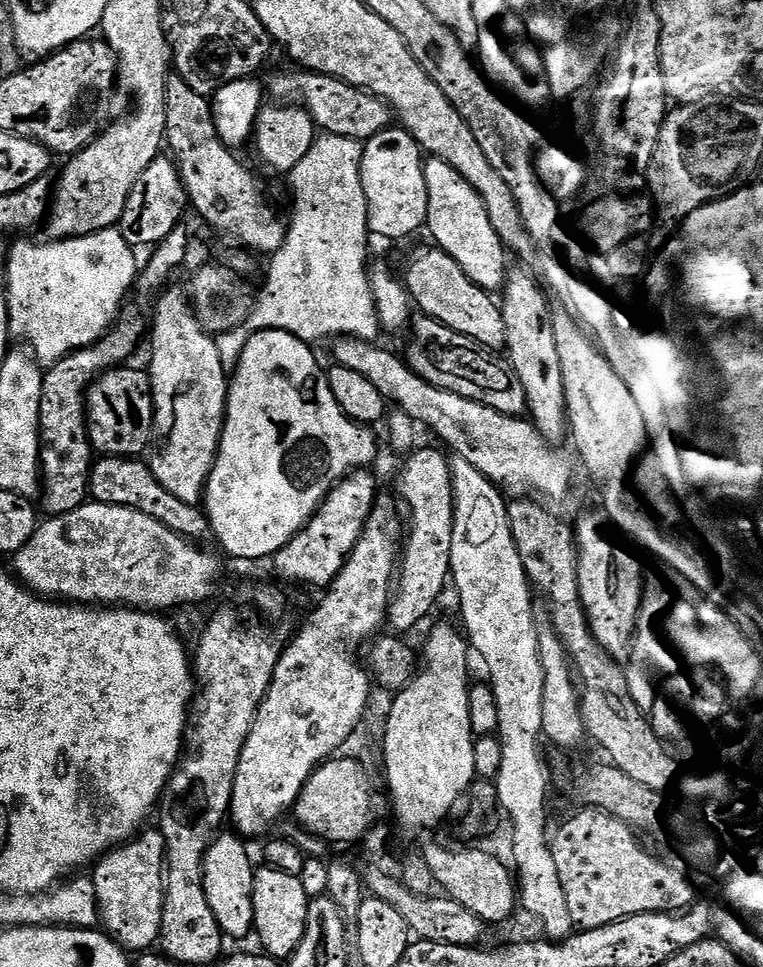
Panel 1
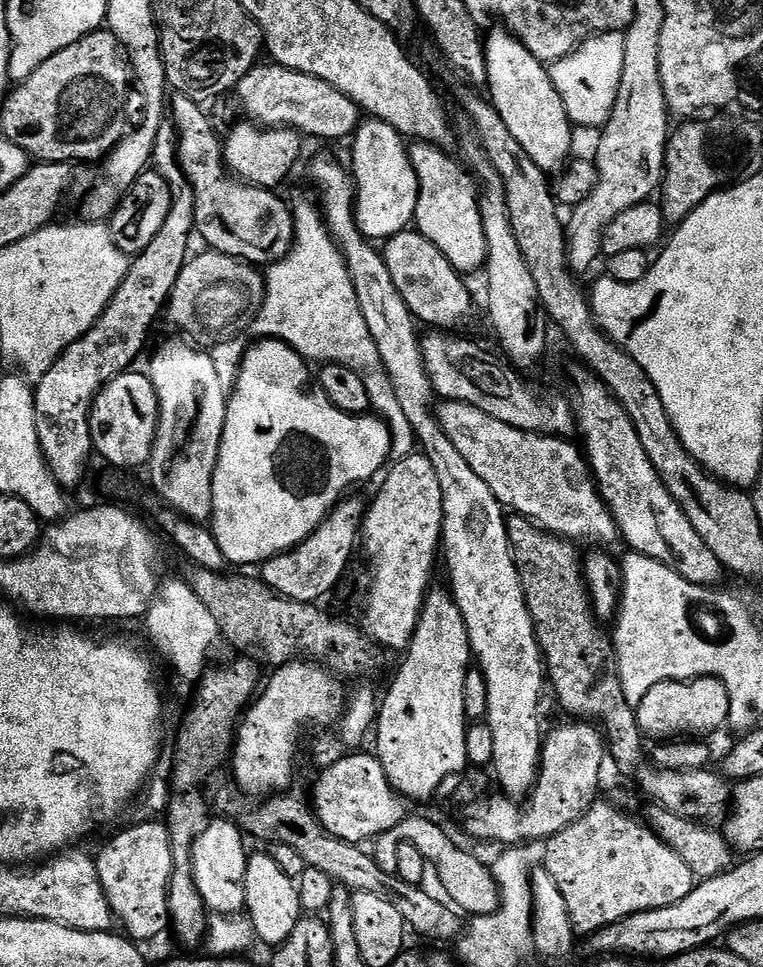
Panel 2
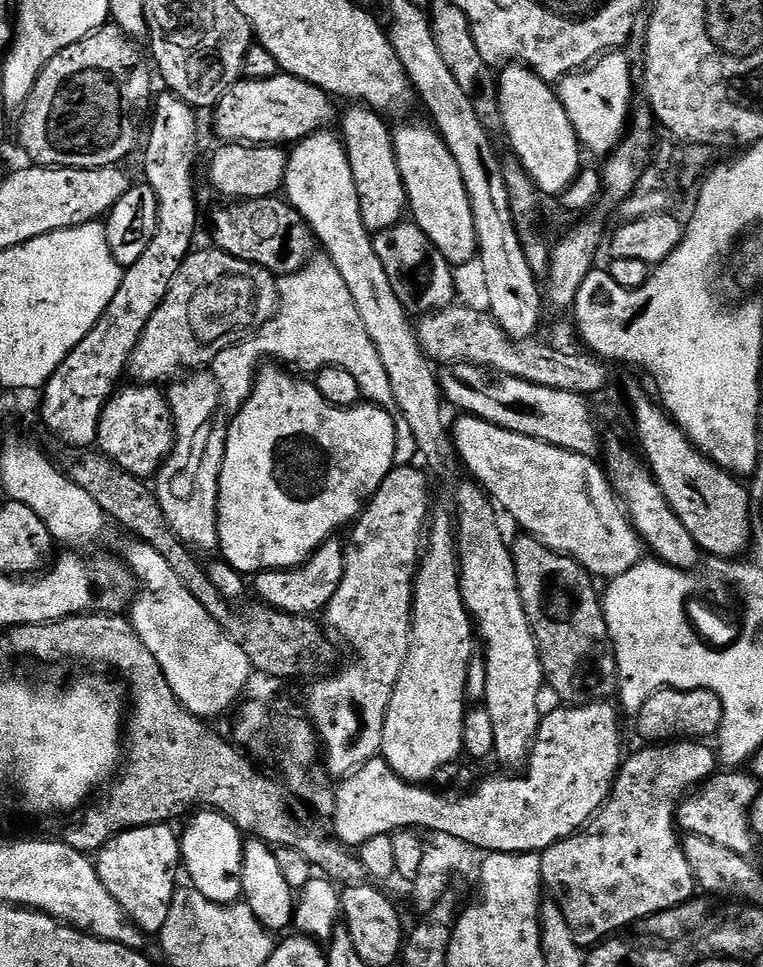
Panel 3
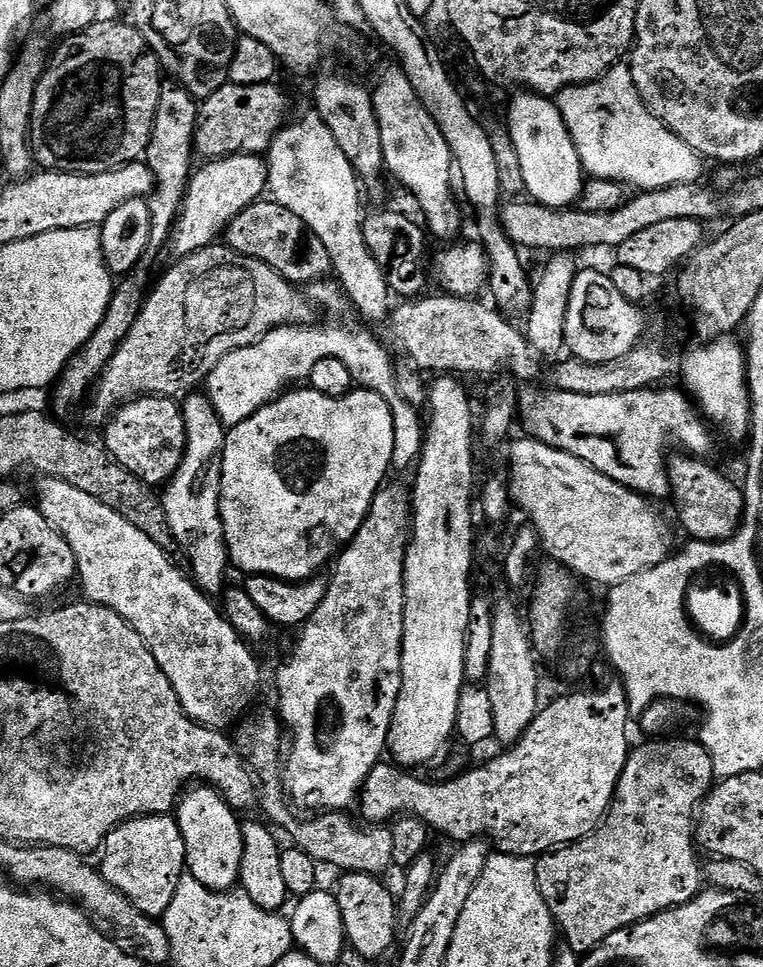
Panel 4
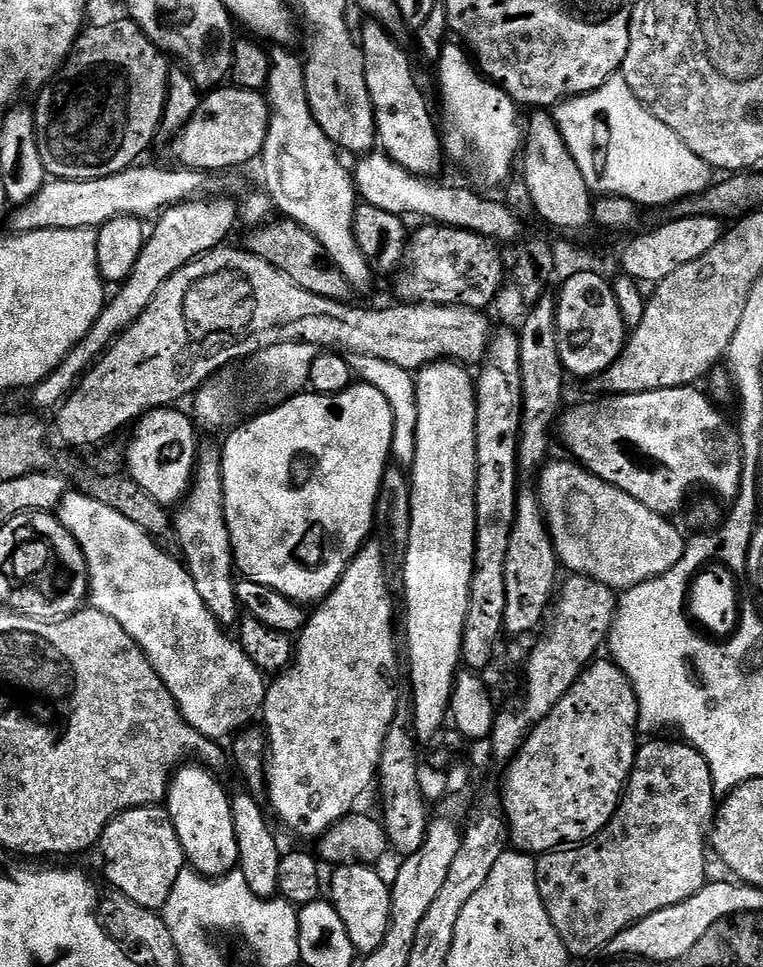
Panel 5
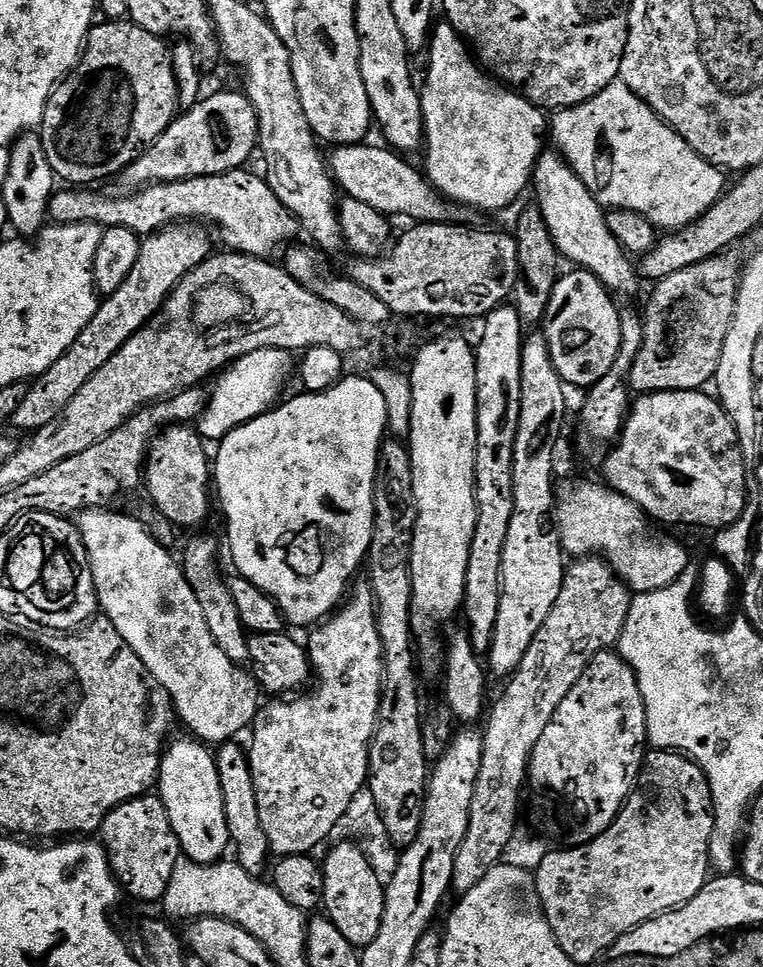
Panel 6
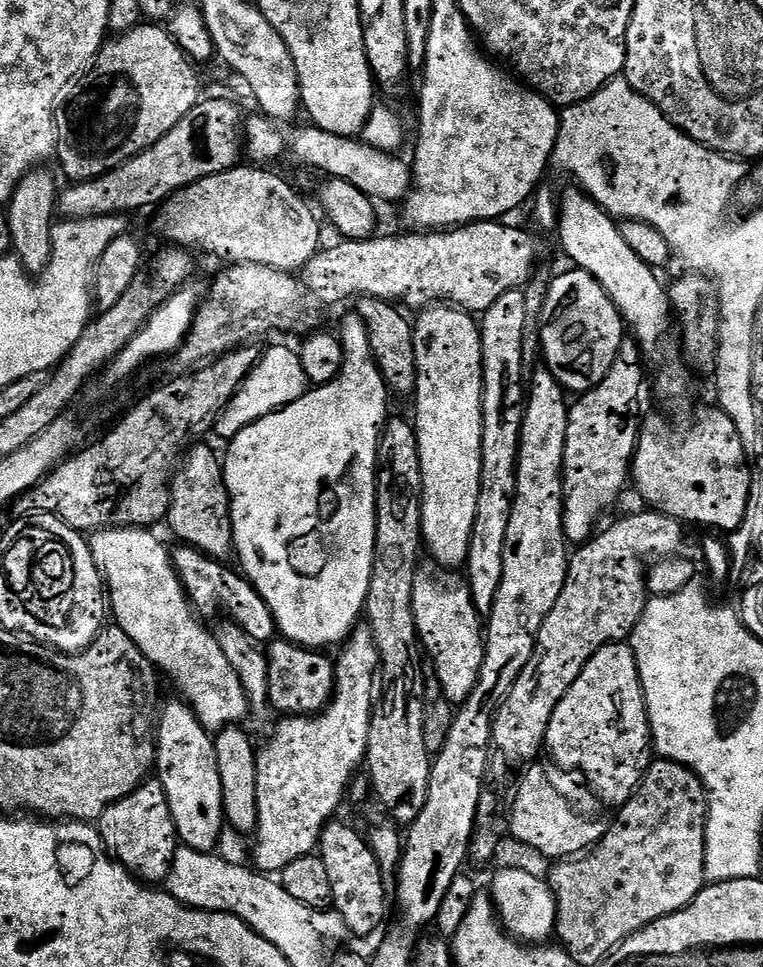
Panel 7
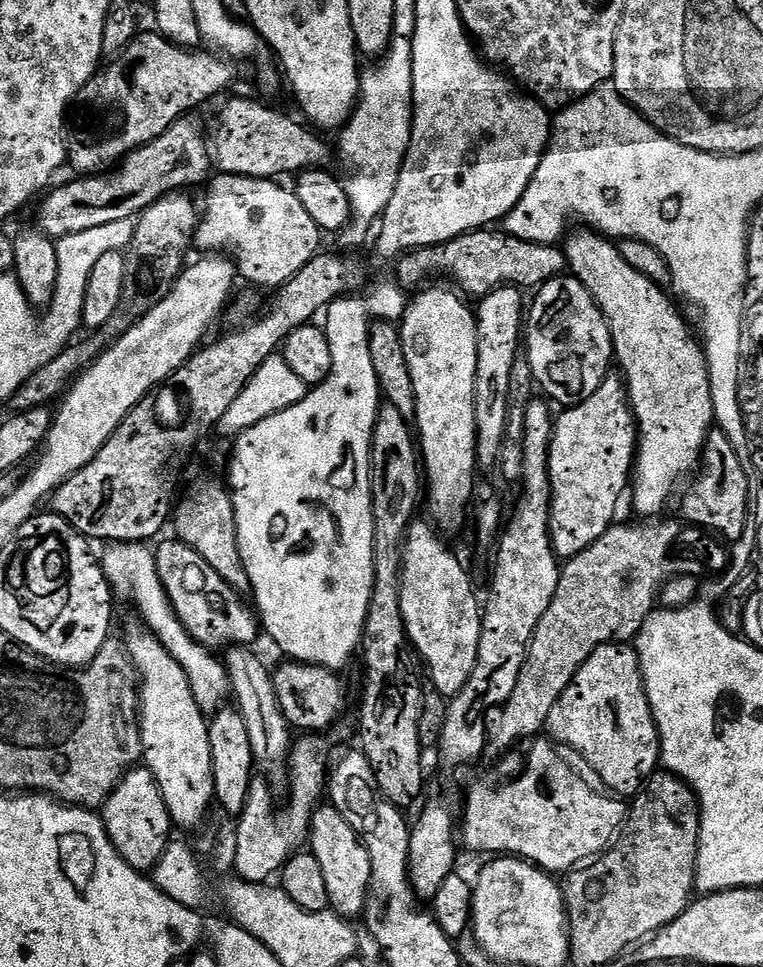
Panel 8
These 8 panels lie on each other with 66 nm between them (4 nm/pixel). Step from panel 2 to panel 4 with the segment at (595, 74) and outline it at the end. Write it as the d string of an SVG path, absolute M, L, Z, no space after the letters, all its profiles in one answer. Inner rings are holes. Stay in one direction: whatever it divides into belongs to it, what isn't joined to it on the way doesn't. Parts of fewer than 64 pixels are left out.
M621 62L612 65L603 76L590 84L575 84L572 88L564 88L555 97L560 107L562 118L570 130L570 138L578 150L578 158L582 162L585 173L592 178L618 180L625 185L633 184L636 190L653 192L679 184L695 184L701 179L705 161L700 153L694 151L682 138L678 138L661 120L650 112L636 93L631 67Z

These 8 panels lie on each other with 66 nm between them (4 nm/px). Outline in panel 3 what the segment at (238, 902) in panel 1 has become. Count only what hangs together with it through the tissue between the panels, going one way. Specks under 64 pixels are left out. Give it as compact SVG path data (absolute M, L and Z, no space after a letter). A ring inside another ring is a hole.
M200 810L180 836L182 868L192 881L191 887L215 904L235 904L244 895L242 866L244 865L245 837L240 829L222 813Z

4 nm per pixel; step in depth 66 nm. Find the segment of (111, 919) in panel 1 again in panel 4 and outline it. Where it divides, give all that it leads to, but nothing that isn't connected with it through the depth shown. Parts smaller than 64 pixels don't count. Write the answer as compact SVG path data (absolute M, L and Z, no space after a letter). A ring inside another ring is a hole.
M172 814L139 816L133 820L127 820L125 824L118 825L105 838L100 858L98 867L100 873L106 878L106 882L110 882L110 886L114 886L114 890L118 890L123 896L130 898L130 902L134 902L134 906L138 906L138 910L142 910L142 914L157 918L162 918L166 914L170 901L174 898L174 890L178 890L178 882L186 874L188 862L186 842L180 833L180 824Z

